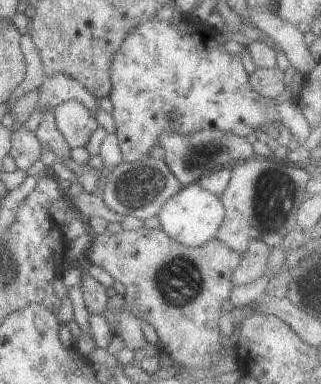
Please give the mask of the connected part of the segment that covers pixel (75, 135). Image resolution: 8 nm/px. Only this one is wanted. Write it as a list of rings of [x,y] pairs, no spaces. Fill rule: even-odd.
[[[68,100],[52,110],[54,125],[63,141],[71,148],[85,146],[98,125],[85,104]]]

